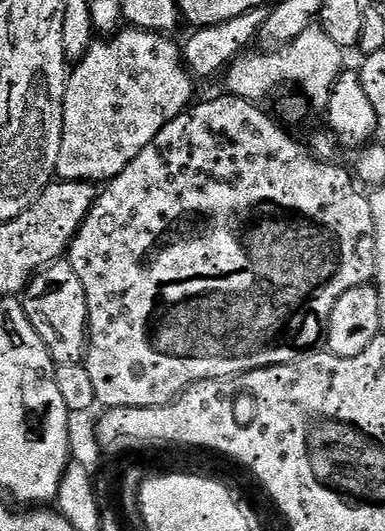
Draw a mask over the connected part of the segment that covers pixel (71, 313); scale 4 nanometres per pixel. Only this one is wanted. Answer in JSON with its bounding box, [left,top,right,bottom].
[20,259,88,364]

